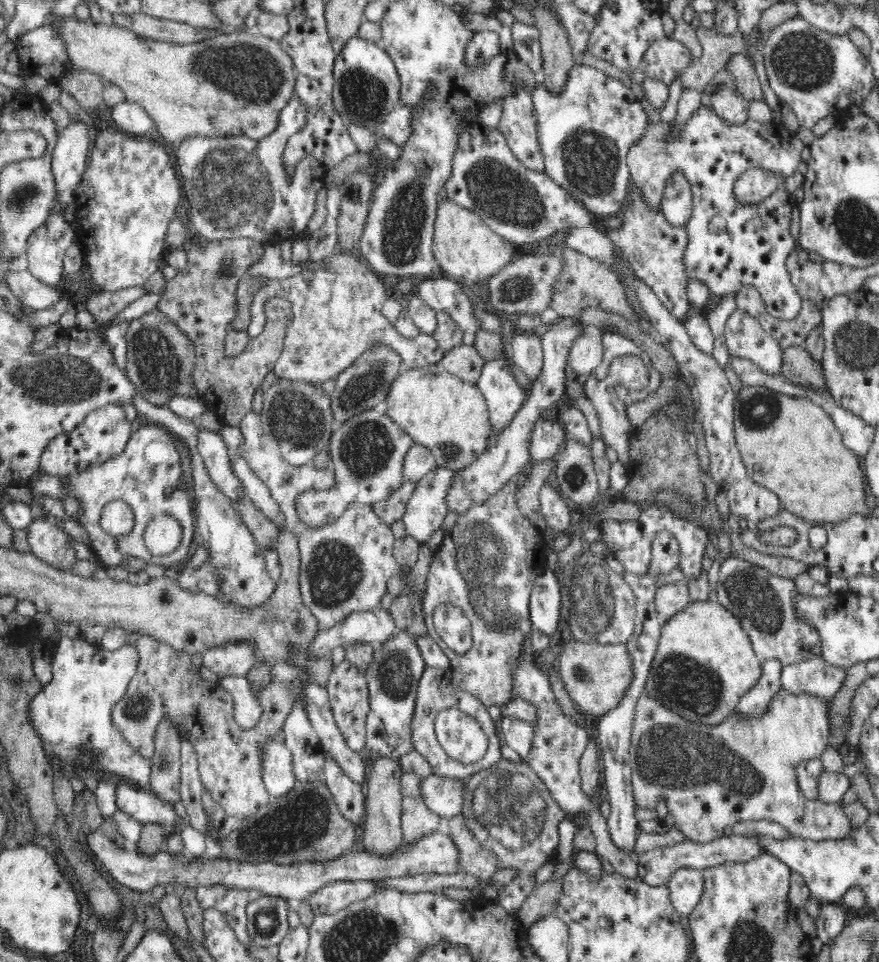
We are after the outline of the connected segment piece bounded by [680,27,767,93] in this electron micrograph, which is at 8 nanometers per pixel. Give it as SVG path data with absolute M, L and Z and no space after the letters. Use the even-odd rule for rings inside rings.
M696 28L698 41L702 45L702 56L696 58L694 63L690 63L681 72L682 90L694 89L702 91L714 74L724 68L726 60L734 54L743 54L746 58L752 60L756 50L756 44L763 43L766 34L759 32L758 28L752 35L744 35L740 28L730 36L718 34L716 30L704 30Z

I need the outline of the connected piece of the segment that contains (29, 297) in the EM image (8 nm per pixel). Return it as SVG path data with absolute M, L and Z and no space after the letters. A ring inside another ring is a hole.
M28 270L9 271L6 284L13 294L20 299L25 309L33 311L48 310L61 300L55 287L36 279Z

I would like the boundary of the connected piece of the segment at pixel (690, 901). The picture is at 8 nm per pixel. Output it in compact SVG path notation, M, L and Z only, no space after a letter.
M679 868L667 884L670 901L681 916L689 916L700 902L704 888L703 871Z

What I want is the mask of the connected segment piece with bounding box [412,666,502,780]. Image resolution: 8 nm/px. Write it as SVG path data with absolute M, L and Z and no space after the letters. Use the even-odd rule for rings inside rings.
M431 666L424 668L424 672L422 672L422 676L418 682L417 697L415 700L416 709L414 709L414 720L412 720L412 745L415 746L414 751L416 750L416 752L422 755L422 758L428 761L428 764L432 767L433 775L468 780L478 772L499 763L502 760L502 746L499 738L496 736L496 722L490 717L487 707L478 698L472 696L472 693L456 688L451 683L450 675L451 671L449 669L432 668ZM453 707L462 710L466 715L476 719L478 725L484 729L484 733L488 737L488 750L484 754L484 758L480 758L476 764L464 765L453 760L450 756L446 755L446 752L437 740L435 734L436 716L441 710Z

